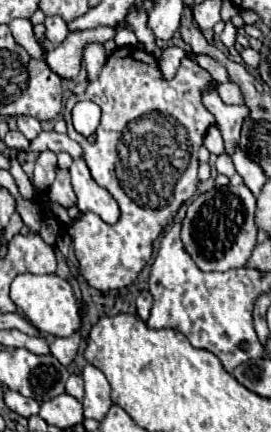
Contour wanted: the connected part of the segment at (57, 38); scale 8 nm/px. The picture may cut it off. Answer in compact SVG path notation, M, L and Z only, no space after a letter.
M48 16L48 18L44 20L44 26L46 26L44 36L46 36L46 40L52 42L52 44L60 44L60 42L70 34L66 22L64 22L60 16Z

